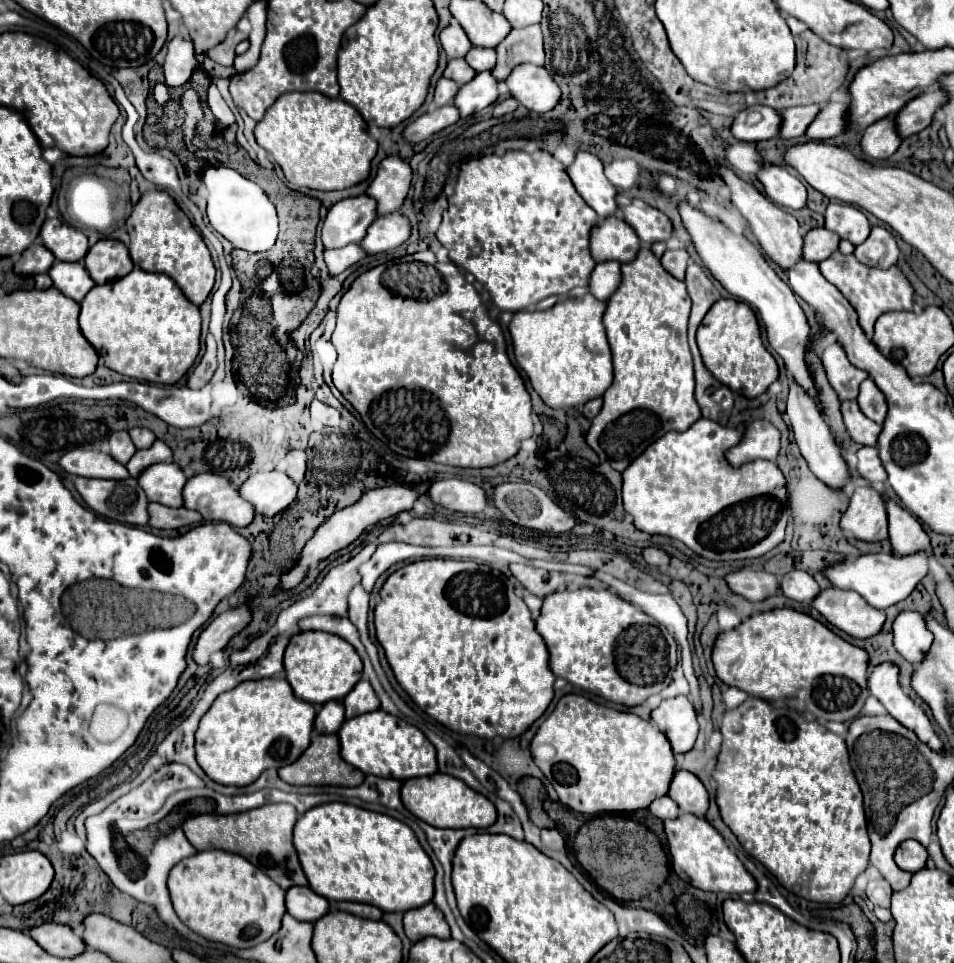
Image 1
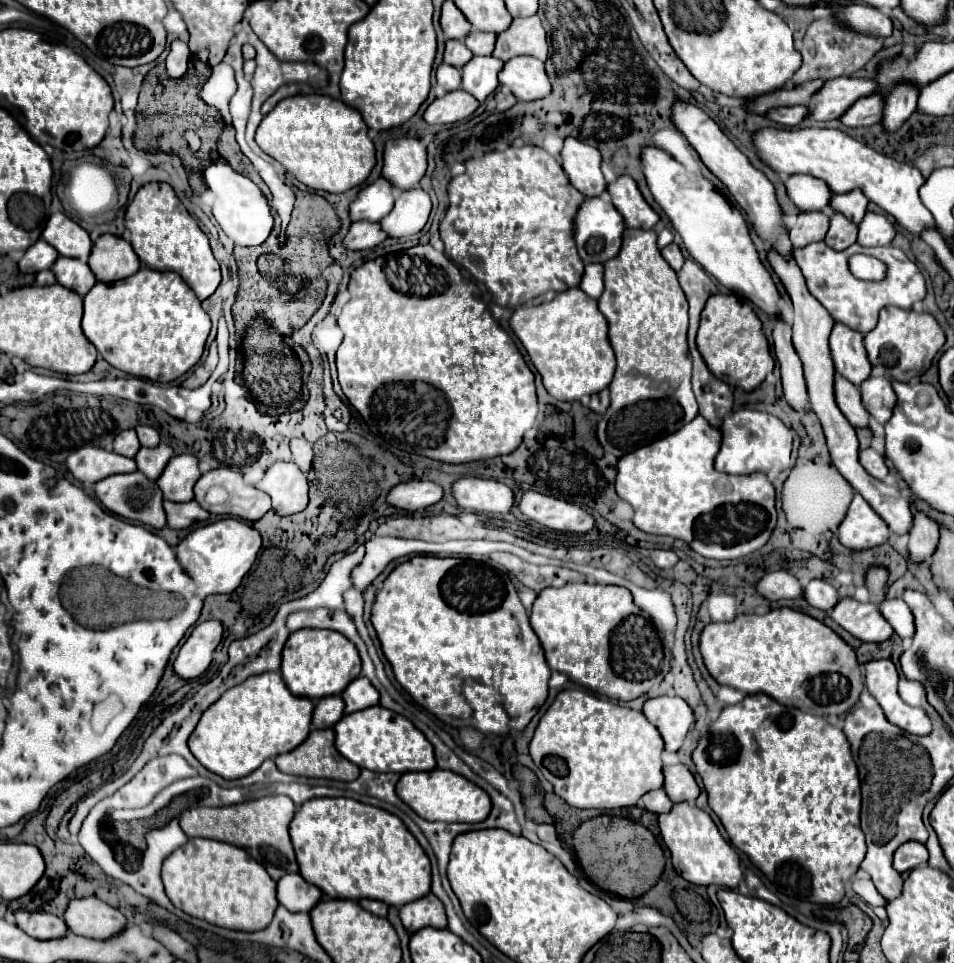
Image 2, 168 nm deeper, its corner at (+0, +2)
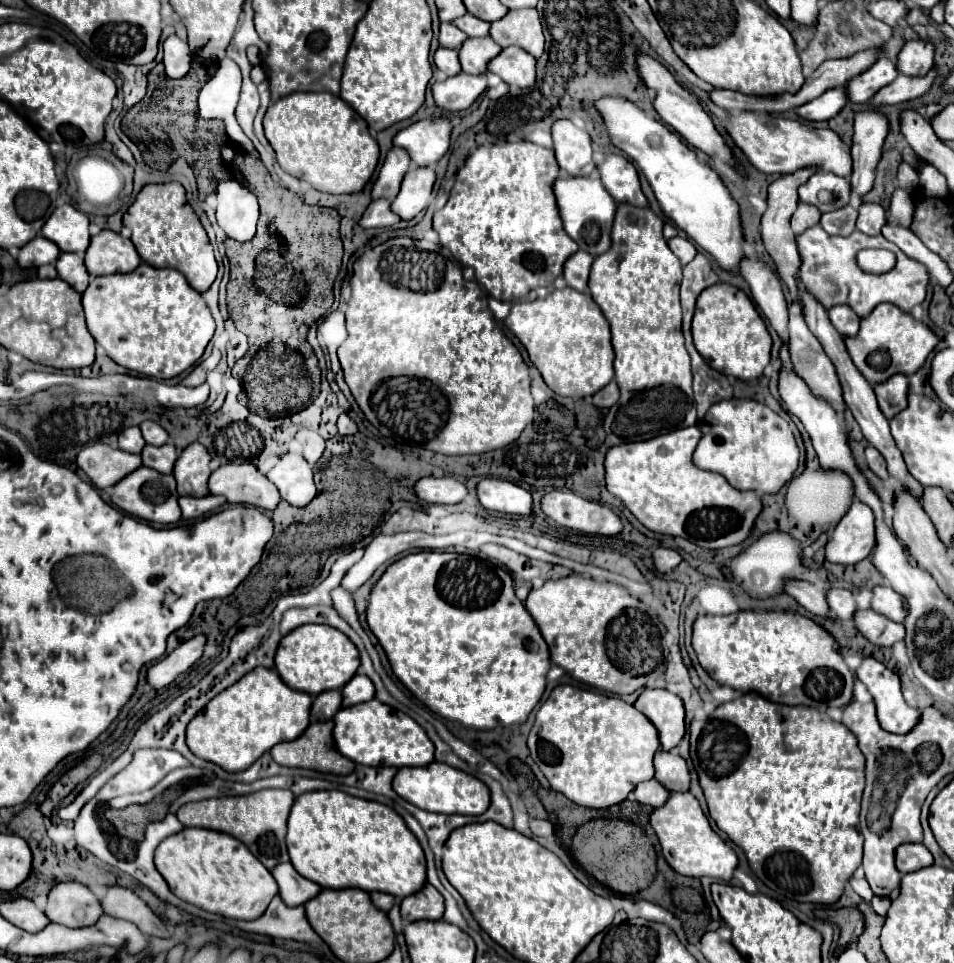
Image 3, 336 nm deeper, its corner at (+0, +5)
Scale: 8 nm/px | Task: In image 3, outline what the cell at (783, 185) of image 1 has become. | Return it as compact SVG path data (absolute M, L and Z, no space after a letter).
M819 171L813 177L809 177L805 185L801 185L799 197L801 201L815 205L821 213L835 211L849 205L851 183L845 177Z

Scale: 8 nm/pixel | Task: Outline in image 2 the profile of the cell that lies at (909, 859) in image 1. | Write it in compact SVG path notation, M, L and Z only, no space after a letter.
M905 842L899 846L899 850L895 852L895 860L893 860L893 868L897 872L909 872L917 866L923 866L927 862L929 854L925 844L921 842Z

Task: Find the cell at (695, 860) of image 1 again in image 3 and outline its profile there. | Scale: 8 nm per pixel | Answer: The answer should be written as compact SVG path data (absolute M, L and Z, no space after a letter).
M689 791L669 795L665 805L653 809L649 823L661 843L663 857L677 873L689 877L709 875L721 881L729 881L733 877L733 871L737 867L735 851L711 829L711 823L703 815L699 801Z

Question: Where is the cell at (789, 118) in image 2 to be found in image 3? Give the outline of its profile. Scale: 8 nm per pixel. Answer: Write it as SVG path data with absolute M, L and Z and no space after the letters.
M835 87L835 89L827 89L817 99L801 105L797 113L809 121L827 121L835 117L845 107L845 103L847 103L847 89Z

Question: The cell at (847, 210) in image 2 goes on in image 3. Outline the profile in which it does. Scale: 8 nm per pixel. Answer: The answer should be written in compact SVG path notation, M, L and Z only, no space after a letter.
M877 109L857 111L853 117L853 143L851 159L853 173L849 177L855 195L871 191L875 181L875 167L881 157L883 141L889 133L889 119Z

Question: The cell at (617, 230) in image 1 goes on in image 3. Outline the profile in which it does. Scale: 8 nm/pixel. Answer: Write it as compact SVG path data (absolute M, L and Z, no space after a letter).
M597 173L589 177L559 177L553 183L553 193L557 199L557 207L561 205L559 215L563 219L563 227L569 233L569 237L579 245L579 249L587 251L593 257L605 253L611 245L611 223L617 205L615 199L609 197L607 189L601 185Z

